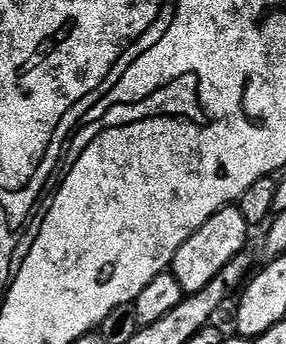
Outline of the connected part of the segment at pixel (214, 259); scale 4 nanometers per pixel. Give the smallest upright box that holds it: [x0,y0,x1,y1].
[171,205,251,295]

